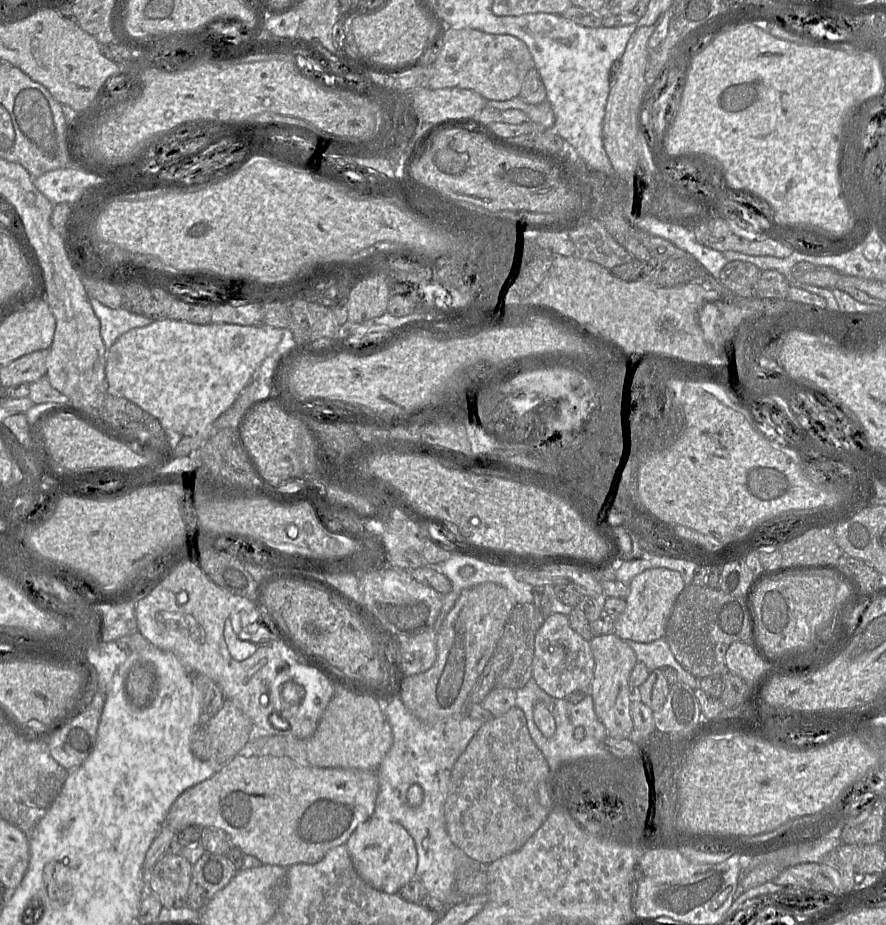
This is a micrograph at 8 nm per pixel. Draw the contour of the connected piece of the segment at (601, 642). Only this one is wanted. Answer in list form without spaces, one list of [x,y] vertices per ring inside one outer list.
[[[614,633],[595,635],[589,641],[595,668],[590,693],[594,700],[595,712],[609,736],[627,739],[634,729],[631,713],[630,675],[637,658],[633,649]]]

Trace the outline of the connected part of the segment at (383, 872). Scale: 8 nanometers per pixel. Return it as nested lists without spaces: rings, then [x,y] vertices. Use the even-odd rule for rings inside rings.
[[[373,815],[357,826],[346,847],[358,875],[379,891],[396,894],[416,878],[418,854],[415,842],[408,831],[395,821]]]

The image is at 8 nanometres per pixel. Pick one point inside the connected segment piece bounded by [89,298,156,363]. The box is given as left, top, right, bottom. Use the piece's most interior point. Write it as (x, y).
(113, 322)

